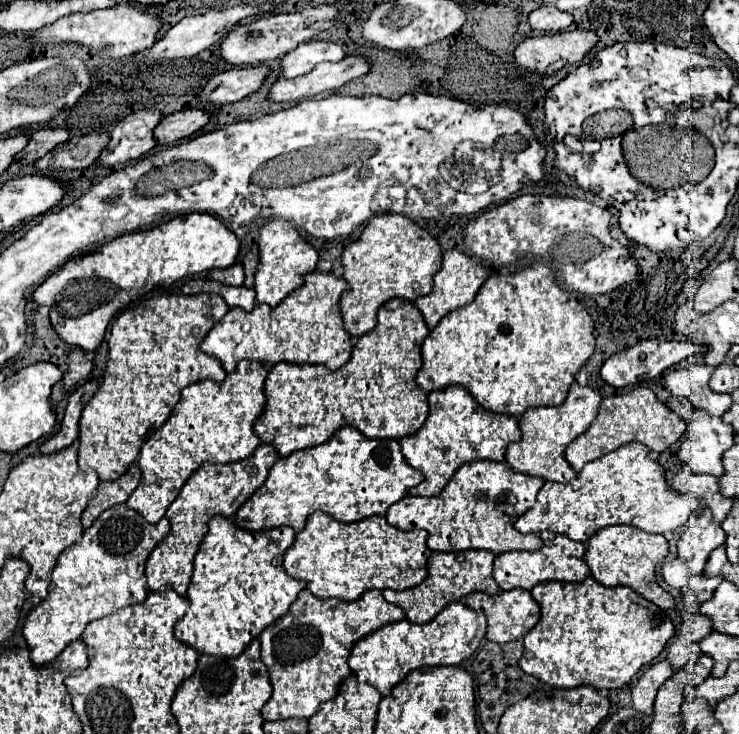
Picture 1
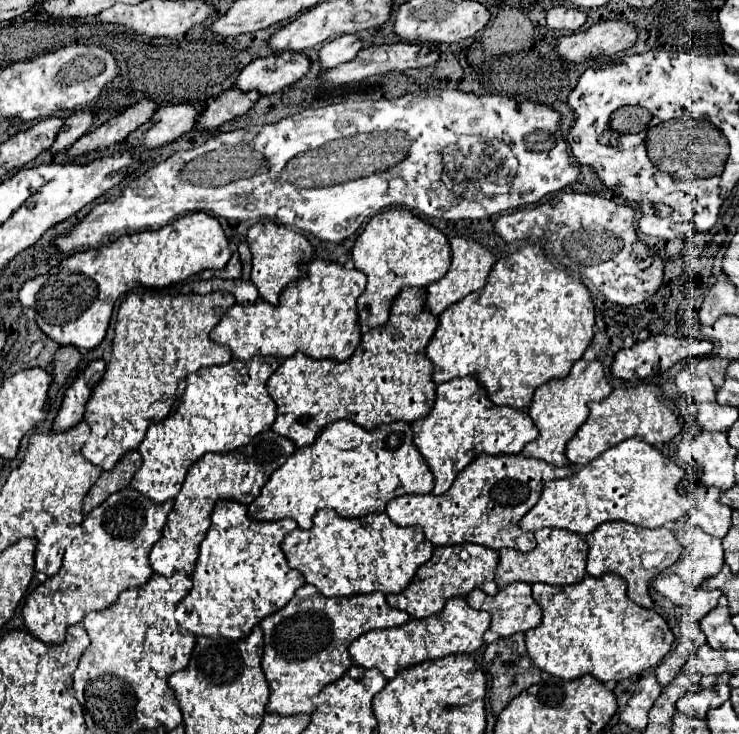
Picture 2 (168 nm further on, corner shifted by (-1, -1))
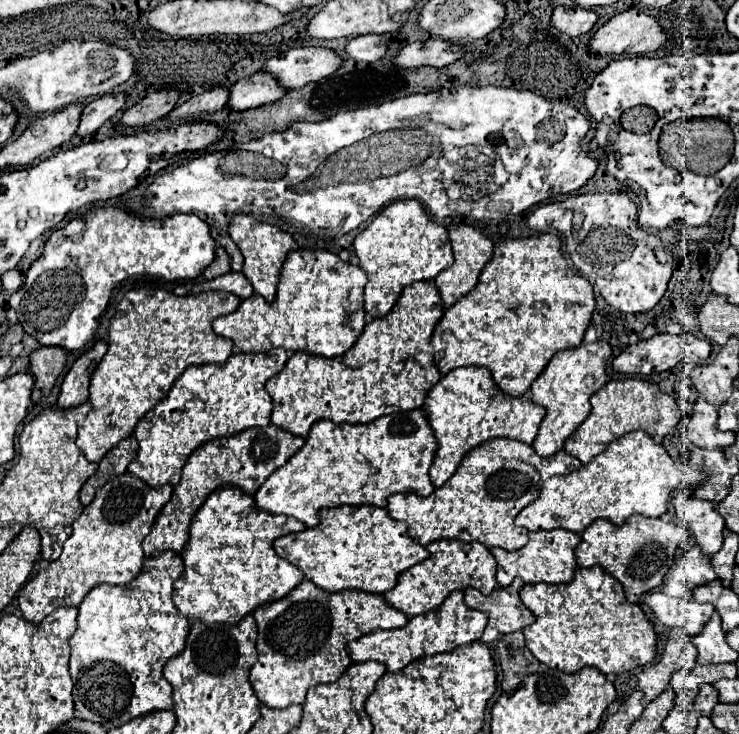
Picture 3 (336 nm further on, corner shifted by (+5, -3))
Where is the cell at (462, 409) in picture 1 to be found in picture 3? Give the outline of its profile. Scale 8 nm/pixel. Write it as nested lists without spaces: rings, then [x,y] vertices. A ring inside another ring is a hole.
[[[481,366],[455,368],[449,374],[445,374],[439,380],[437,388],[433,388],[425,398],[423,410],[427,412],[429,424],[439,440],[439,450],[429,472],[435,488],[443,486],[455,474],[459,462],[471,448],[491,438],[505,436],[521,440],[525,444],[533,444],[539,424],[545,416],[545,408],[535,404],[533,400],[501,392],[493,382],[491,372],[487,372],[487,368]]]

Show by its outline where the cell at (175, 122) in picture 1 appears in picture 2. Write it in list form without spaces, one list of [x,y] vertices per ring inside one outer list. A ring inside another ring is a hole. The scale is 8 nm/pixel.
[[[227,90],[205,102],[203,112],[197,116],[195,128],[217,128],[227,120],[243,116],[261,96],[257,92]]]

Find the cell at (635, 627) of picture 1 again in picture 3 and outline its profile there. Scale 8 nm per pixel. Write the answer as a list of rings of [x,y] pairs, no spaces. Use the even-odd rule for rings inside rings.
[[[591,566],[585,570],[577,568],[575,580],[571,580],[569,584],[545,584],[545,582],[525,584],[521,588],[521,600],[537,618],[531,626],[523,630],[527,648],[533,652],[533,656],[539,662],[547,664],[549,668],[557,668],[567,674],[573,674],[583,666],[595,666],[603,674],[609,674],[609,672],[625,672],[637,666],[645,666],[655,658],[657,636],[653,624],[645,618],[643,610],[637,604],[627,602],[623,594],[623,586],[613,576],[603,572],[603,568],[599,566]]]

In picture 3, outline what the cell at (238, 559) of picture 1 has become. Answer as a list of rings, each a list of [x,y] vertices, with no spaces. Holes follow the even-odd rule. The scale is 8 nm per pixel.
[[[217,488],[209,494],[201,510],[197,510],[197,516],[189,526],[187,550],[183,552],[183,576],[173,584],[173,604],[189,620],[201,620],[205,624],[235,624],[243,616],[251,614],[257,606],[287,596],[297,584],[303,582],[303,572],[275,554],[273,540],[291,532],[301,532],[303,528],[305,524],[301,524],[295,518],[269,516],[269,512],[257,512],[255,498],[241,492],[239,488]]]

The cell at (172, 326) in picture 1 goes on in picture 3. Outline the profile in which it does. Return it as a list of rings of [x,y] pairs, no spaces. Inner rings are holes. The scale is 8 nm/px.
[[[135,288],[129,290],[123,300],[117,304],[117,312],[111,318],[109,326],[109,348],[107,354],[101,358],[97,370],[91,376],[89,388],[89,402],[91,412],[81,420],[77,432],[77,446],[91,462],[99,462],[119,440],[131,436],[135,432],[137,422],[153,410],[161,398],[167,396],[173,382],[185,372],[185,368],[193,364],[205,362],[225,362],[233,354],[233,342],[229,338],[217,336],[213,332],[213,320],[225,314],[231,314],[241,304],[241,298],[231,292],[201,292],[189,296],[175,296],[163,288]]]

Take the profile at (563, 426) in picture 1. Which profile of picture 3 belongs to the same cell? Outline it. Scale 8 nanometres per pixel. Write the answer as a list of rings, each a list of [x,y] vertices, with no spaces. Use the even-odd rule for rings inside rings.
[[[595,340],[591,344],[581,342],[577,348],[567,348],[557,352],[539,378],[531,386],[533,402],[545,406],[547,414],[539,426],[539,434],[533,440],[533,448],[539,456],[553,456],[565,444],[565,440],[575,432],[575,428],[589,416],[591,404],[589,396],[595,394],[603,384],[609,382],[607,360],[611,356],[611,346],[605,340]]]

